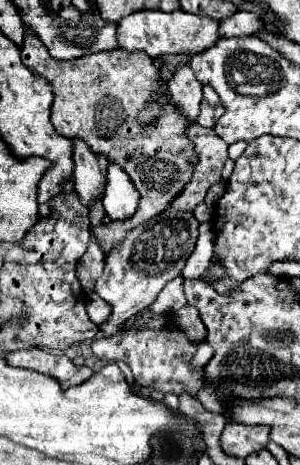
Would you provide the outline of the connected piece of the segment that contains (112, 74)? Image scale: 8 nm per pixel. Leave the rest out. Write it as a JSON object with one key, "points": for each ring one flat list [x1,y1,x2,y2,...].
{"points":[[26,28,22,62,44,76,52,86,52,124,58,134,66,138,82,138,94,152,104,154,110,162,116,160,120,166,124,166,136,190,140,192,140,206,130,220,90,227,90,234,96,236,102,252,110,254,130,230,164,212,168,208,168,202,190,180,192,166,196,162,192,142,184,138,184,130,190,126,190,122,184,122,184,118,172,110,172,104,166,102,164,112,154,122,148,126,136,124,136,112,142,110,150,96,160,90,158,70,154,68,152,58,140,50,128,52,116,48,60,62,48,54,36,32,32,28]]}

